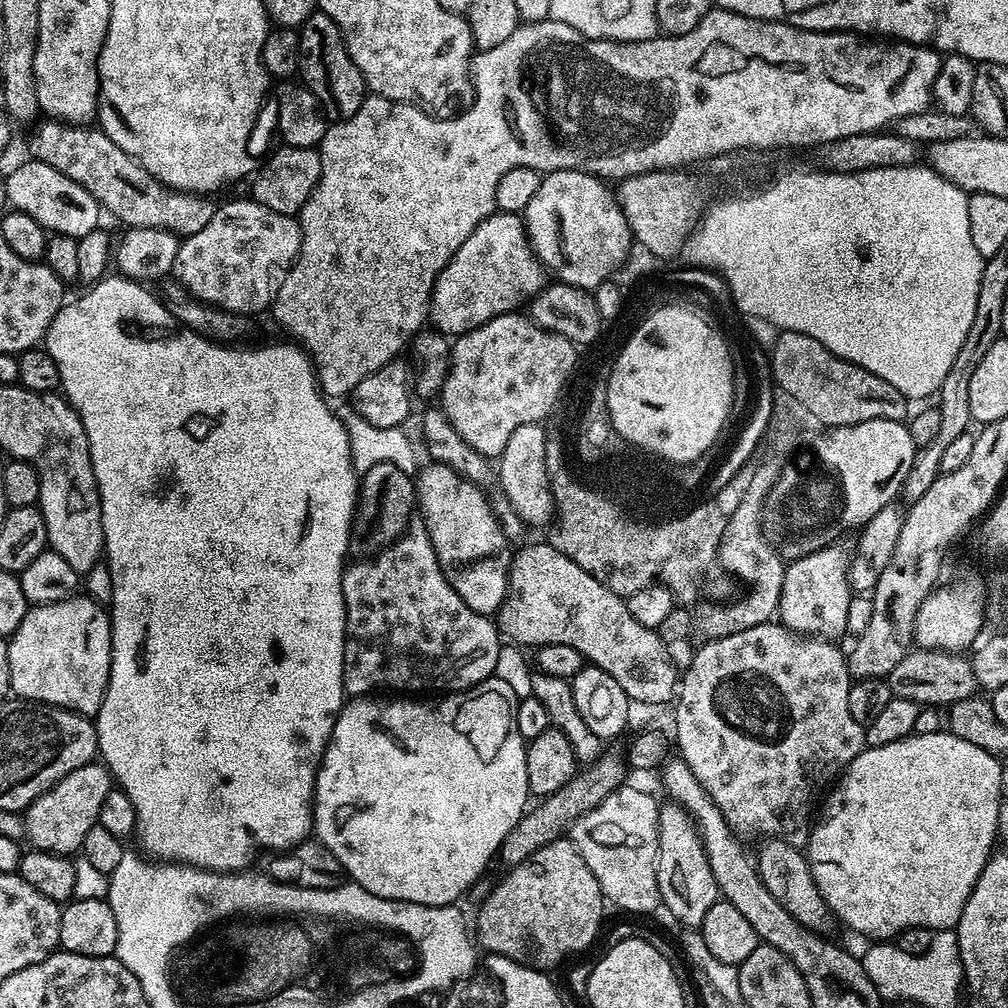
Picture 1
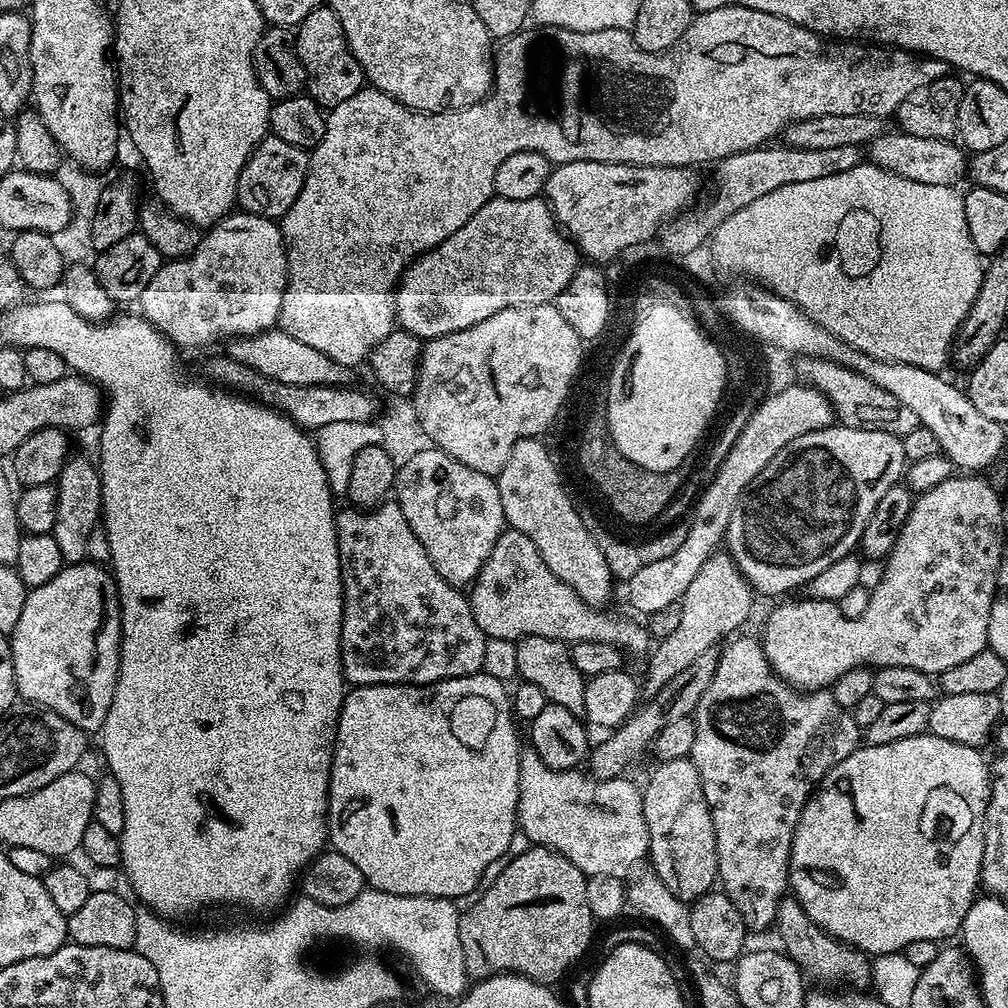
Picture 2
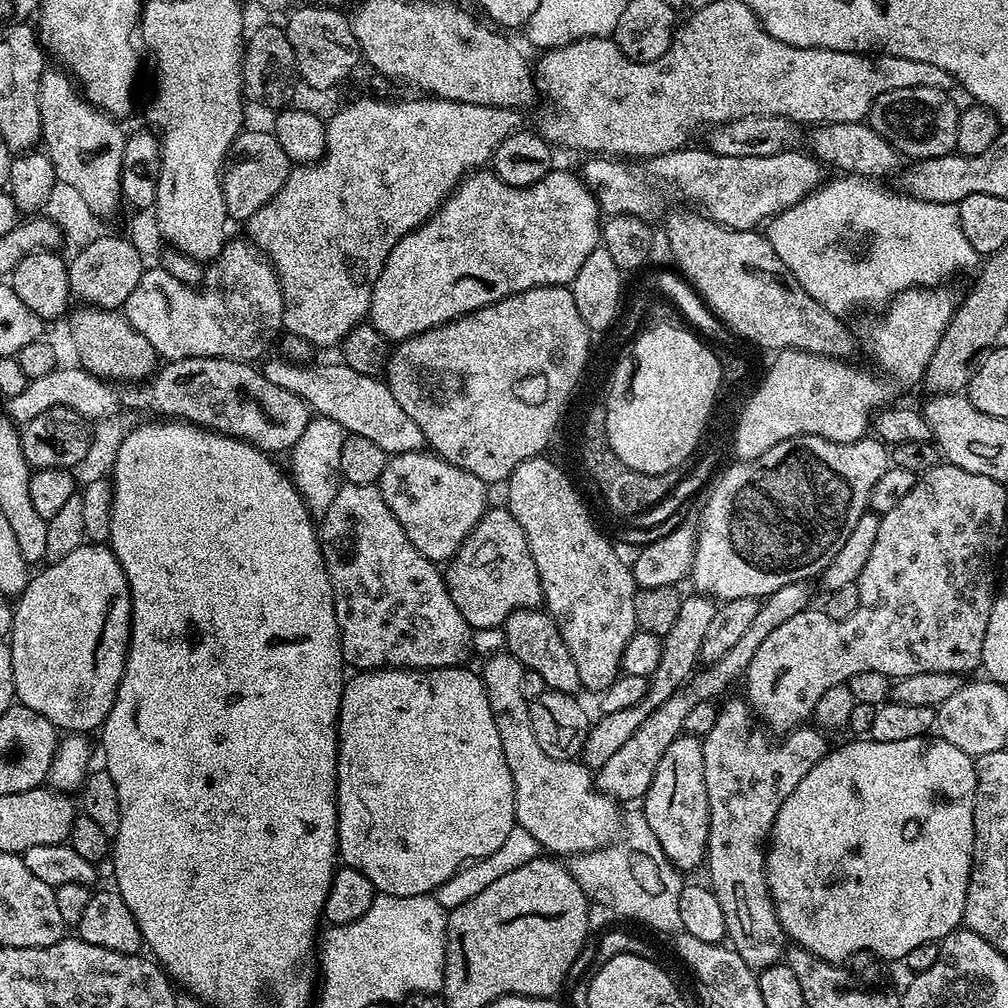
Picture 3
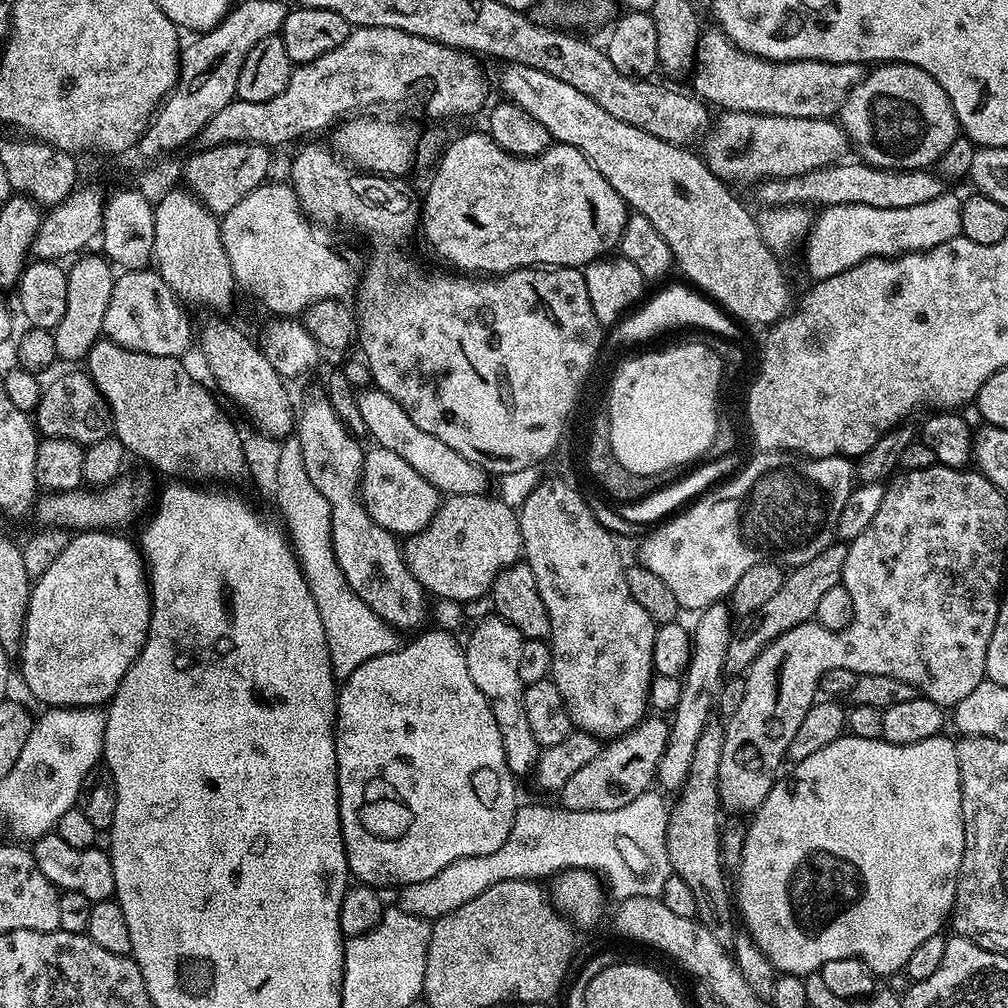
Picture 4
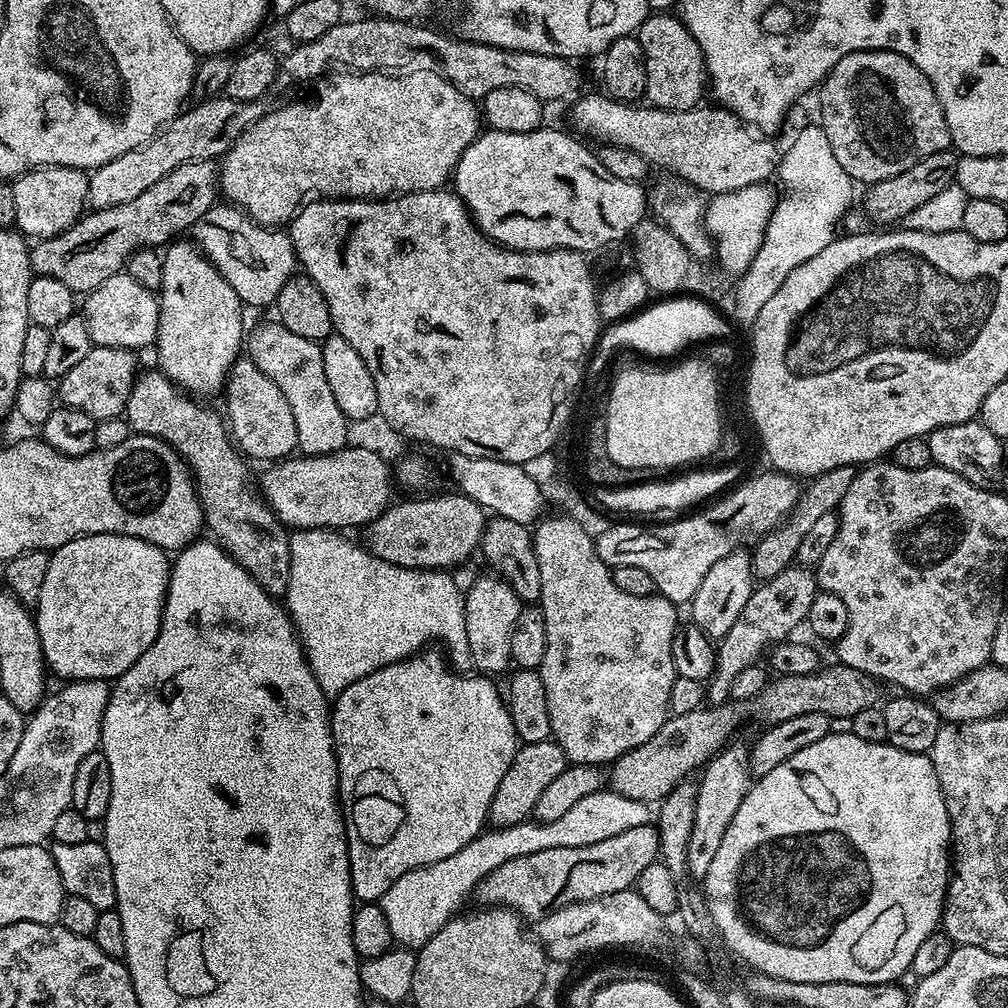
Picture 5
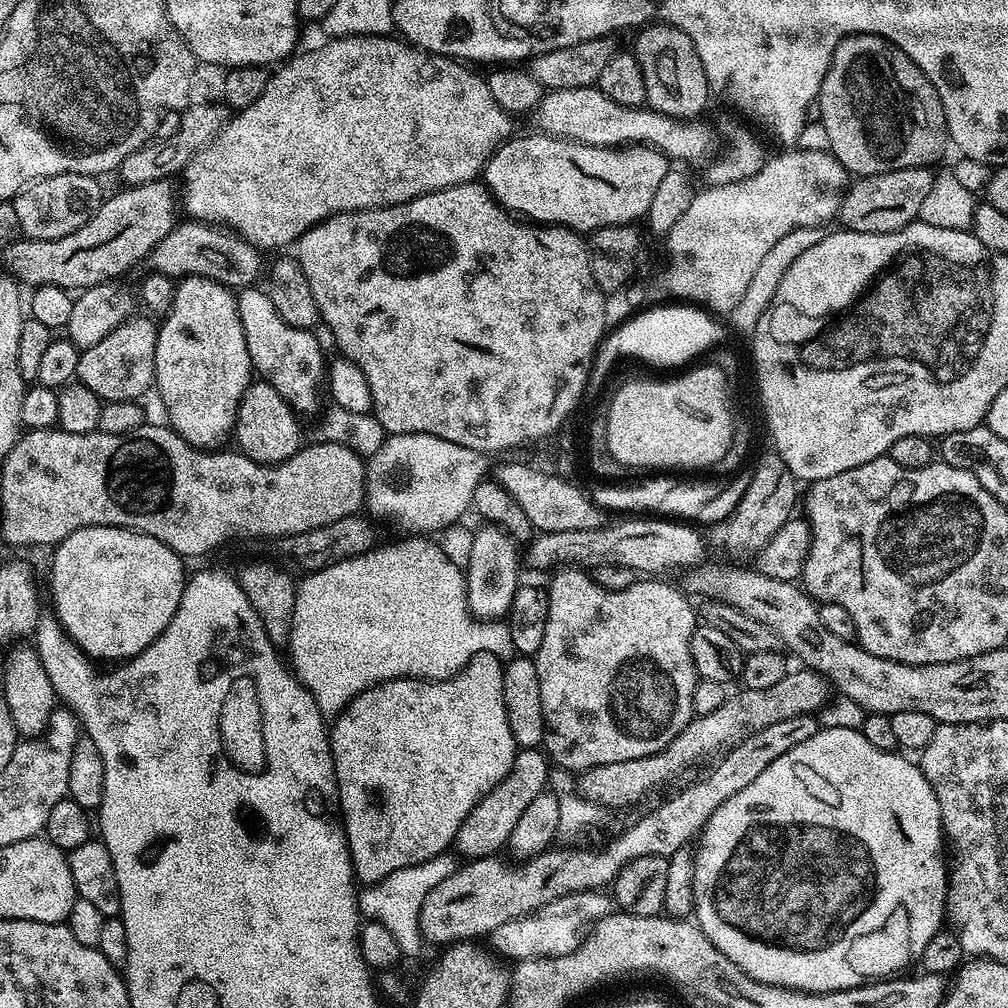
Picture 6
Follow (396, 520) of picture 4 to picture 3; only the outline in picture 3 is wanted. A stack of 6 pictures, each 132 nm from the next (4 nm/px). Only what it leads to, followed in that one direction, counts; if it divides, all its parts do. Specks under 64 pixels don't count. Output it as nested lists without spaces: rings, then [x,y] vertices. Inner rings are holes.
[[[428,450],[395,453],[382,470],[378,487],[386,506],[406,530],[406,538],[433,562],[451,560],[490,507],[489,485]]]

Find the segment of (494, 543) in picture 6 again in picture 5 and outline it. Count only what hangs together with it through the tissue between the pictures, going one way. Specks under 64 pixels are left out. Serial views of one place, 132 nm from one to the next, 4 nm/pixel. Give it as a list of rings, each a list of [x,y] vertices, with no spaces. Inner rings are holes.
[[[487,575],[478,577],[463,593],[466,638],[470,642],[472,668],[480,674],[504,671],[507,673],[512,664],[510,634],[514,634],[514,622],[518,622],[522,601],[516,597],[514,590],[510,590],[510,586],[499,576]]]

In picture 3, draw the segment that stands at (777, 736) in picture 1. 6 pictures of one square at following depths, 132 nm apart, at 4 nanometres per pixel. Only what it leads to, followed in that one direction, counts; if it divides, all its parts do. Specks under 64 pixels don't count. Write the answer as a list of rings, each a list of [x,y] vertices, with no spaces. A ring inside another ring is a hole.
[[[725,699],[723,701],[723,703],[725,702],[724,705],[722,703],[719,705],[716,721],[714,722],[714,726],[710,729],[710,734],[706,734],[702,737],[702,762],[705,763],[705,786],[709,806],[709,834],[706,855],[708,877],[706,877],[706,880],[712,889],[714,898],[718,898],[718,906],[722,906],[722,915],[726,918],[726,930],[728,931],[726,937],[727,943],[739,954],[742,958],[742,962],[746,962],[754,970],[759,970],[761,968],[769,968],[771,964],[781,963],[781,961],[785,959],[786,951],[784,927],[778,922],[778,914],[774,910],[774,902],[772,901],[772,895],[768,889],[768,871],[764,865],[766,859],[766,845],[772,834],[774,818],[778,814],[778,810],[782,810],[782,802],[786,802],[786,798],[790,794],[794,794],[798,782],[802,782],[802,778],[806,778],[806,774],[810,774],[810,770],[814,770],[816,763],[830,751],[830,743],[828,744],[827,738],[824,737],[827,735],[816,726],[811,726],[812,728],[808,728],[809,726],[801,726],[792,729],[790,732],[783,733],[779,738],[772,738],[776,740],[767,740],[767,738],[764,737],[765,729],[758,723],[757,717],[754,715],[747,699],[727,700],[728,699]]]

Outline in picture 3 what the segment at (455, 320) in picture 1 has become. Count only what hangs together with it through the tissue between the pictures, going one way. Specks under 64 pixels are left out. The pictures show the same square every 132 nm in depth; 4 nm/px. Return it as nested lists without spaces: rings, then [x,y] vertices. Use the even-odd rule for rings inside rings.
[[[476,170],[464,177],[449,196],[444,198],[444,203],[437,208],[425,224],[419,224],[410,234],[406,234],[390,250],[390,254],[384,263],[382,274],[372,291],[372,305],[368,307],[367,319],[382,334],[385,341],[399,342],[408,340],[411,336],[422,334],[426,330],[436,328],[440,324],[449,324],[450,321],[465,316],[467,312],[476,312],[479,308],[485,308],[487,304],[498,302],[507,296],[514,296],[517,292],[525,292],[531,288],[538,288],[541,284],[571,285],[572,280],[578,274],[578,266],[590,258],[590,254],[601,243],[602,213],[599,204],[592,197],[592,191],[584,185],[583,179],[572,172],[559,172],[553,170],[546,174],[538,182],[534,182],[525,188],[515,188],[497,178],[491,170]]]

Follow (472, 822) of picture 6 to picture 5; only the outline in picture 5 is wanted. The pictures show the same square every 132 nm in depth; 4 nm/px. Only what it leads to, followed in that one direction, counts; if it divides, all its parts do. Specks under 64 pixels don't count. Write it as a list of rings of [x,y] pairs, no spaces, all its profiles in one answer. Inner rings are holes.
[[[551,738],[542,742],[521,743],[517,747],[516,757],[510,762],[506,774],[502,774],[502,782],[498,782],[498,790],[494,794],[494,802],[488,811],[491,827],[499,830],[509,828],[515,824],[525,823],[535,813],[538,797],[546,790],[546,786],[550,786],[550,782],[554,782],[554,778],[558,778],[558,774],[562,774],[562,770],[569,767],[569,764],[570,761],[566,753],[562,750],[562,746],[558,746],[555,740]]]

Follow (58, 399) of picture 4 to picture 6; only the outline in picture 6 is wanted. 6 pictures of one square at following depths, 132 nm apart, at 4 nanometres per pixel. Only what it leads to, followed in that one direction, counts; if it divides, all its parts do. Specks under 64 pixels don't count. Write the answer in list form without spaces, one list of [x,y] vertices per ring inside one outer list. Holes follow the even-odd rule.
[[[147,315],[129,316],[121,321],[113,332],[106,334],[106,338],[102,338],[102,342],[98,342],[98,346],[81,351],[75,379],[90,390],[94,390],[94,394],[102,402],[110,400],[139,401],[140,395],[147,388],[153,387],[156,378],[157,331],[157,325]]]

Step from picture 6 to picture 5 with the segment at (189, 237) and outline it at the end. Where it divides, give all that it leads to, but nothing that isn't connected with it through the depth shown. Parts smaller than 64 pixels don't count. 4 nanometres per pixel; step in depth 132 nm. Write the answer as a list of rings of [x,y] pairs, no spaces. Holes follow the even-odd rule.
[[[220,202],[212,207],[191,228],[190,236],[196,247],[218,270],[218,274],[230,282],[244,306],[253,304],[256,308],[264,308],[267,304],[268,307],[275,305],[276,296],[298,268],[296,251],[287,231],[273,231],[228,202]]]

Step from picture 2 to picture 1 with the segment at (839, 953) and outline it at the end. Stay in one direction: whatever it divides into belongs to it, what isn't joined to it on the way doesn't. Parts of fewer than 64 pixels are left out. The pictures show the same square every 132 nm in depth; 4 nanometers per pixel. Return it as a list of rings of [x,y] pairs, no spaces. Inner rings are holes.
[[[764,838],[759,844],[760,849],[754,852],[754,863],[766,890],[800,925],[819,935],[833,935],[832,932],[838,928],[838,922],[813,880],[807,855],[779,838]]]

